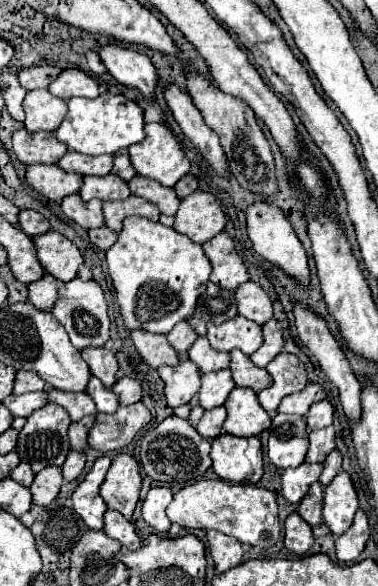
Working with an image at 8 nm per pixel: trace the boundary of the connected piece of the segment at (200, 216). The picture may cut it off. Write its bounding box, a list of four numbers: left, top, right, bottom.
[172,192,226,244]

